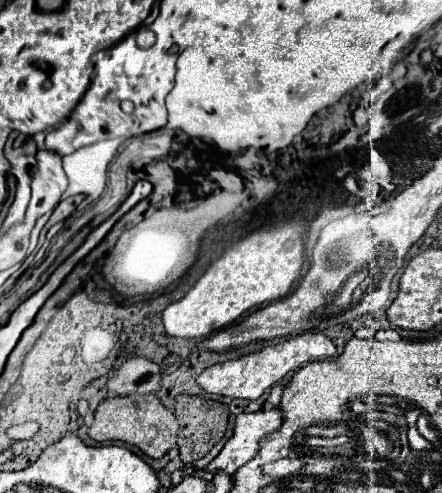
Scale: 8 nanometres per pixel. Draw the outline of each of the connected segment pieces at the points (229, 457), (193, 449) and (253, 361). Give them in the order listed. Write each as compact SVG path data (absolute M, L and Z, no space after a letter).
M260 409L256 413L236 415L234 435L226 441L218 457L208 465L210 471L226 471L234 475L260 449L260 439L280 429L284 423L282 409Z
M178 395L174 415L180 421L178 449L180 449L180 459L184 463L192 463L192 461L204 457L222 439L222 435L226 431L226 423L228 423L228 407L224 403L214 401L214 399L194 397L194 395Z
M302 333L298 337L268 345L258 353L250 353L250 355L244 355L240 359L216 363L216 365L204 369L198 375L198 385L208 393L252 401L252 399L258 399L266 389L272 389L286 373L298 371L306 363L330 359L334 355L336 355L336 345L330 337L326 337L322 333Z

